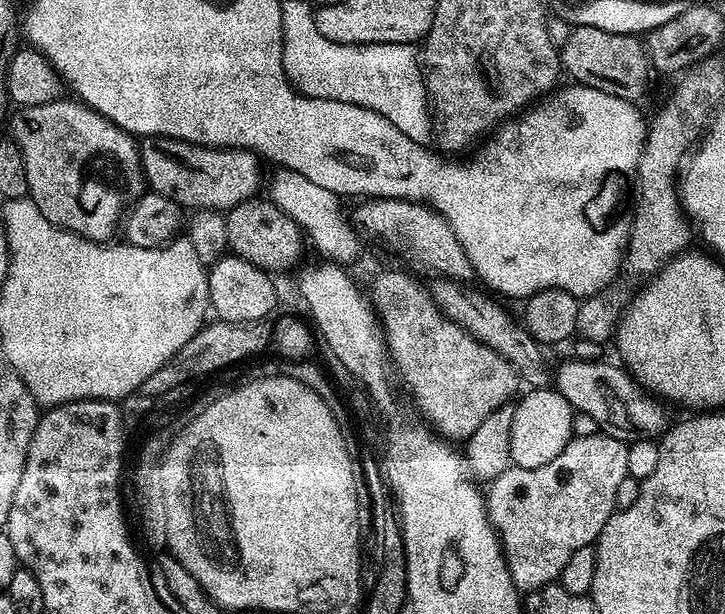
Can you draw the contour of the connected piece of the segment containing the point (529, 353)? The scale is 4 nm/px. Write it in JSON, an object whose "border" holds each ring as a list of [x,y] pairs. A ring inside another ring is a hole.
{"border":[[[436,278],[430,287],[430,295],[434,303],[440,307],[440,313],[447,320],[452,320],[462,330],[466,330],[478,342],[490,346],[516,372],[521,381],[528,383],[529,389],[547,388],[550,384],[550,366],[544,361],[545,349],[536,343],[531,334],[525,330],[523,323],[512,321],[512,316],[500,304],[491,300],[491,295],[483,296],[476,288],[468,288],[467,283],[449,278]]]}

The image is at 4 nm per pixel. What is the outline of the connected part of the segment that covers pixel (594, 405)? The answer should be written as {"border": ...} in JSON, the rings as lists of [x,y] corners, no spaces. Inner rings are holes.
{"border":[[[568,358],[557,370],[555,367],[552,380],[556,391],[570,402],[573,411],[589,414],[598,422],[605,436],[625,442],[657,437],[666,426],[662,406],[643,392],[627,369],[606,361]]]}

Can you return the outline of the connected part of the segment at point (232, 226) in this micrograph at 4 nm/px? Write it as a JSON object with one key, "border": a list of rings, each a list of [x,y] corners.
{"border":[[[271,199],[243,200],[238,206],[227,209],[228,247],[246,262],[258,266],[269,274],[284,272],[300,260],[306,246],[306,236],[294,218],[287,216]]]}

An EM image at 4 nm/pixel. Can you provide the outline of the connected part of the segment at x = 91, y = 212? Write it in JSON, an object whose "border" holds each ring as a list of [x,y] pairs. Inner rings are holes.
{"border":[[[61,98],[38,106],[21,107],[17,111],[20,113],[11,117],[10,136],[20,148],[20,157],[26,166],[30,202],[42,214],[42,218],[51,222],[53,228],[64,228],[73,236],[81,236],[86,242],[108,242],[115,237],[112,236],[115,232],[117,235],[126,209],[146,191],[144,169],[140,167],[140,149],[137,141],[114,122],[87,104],[72,100]]]}

